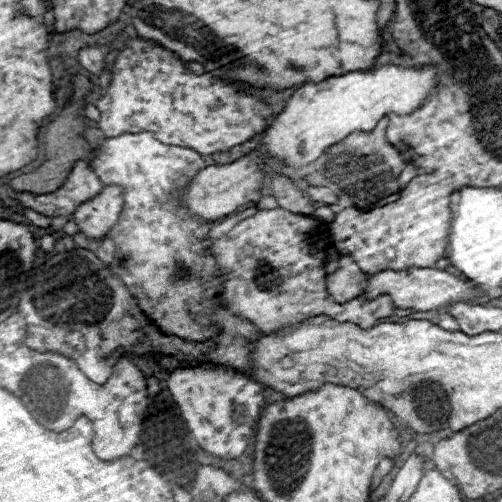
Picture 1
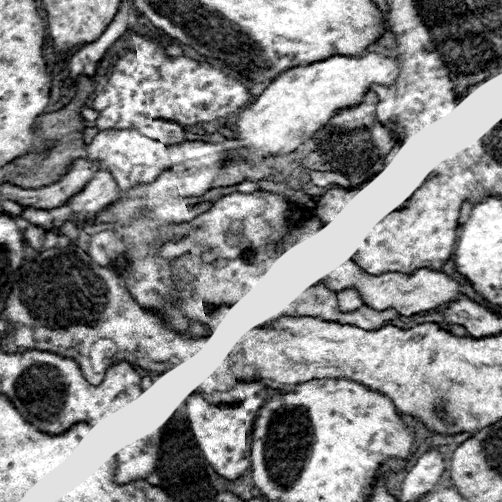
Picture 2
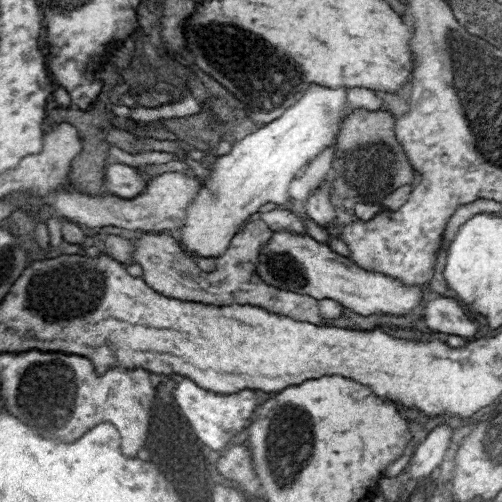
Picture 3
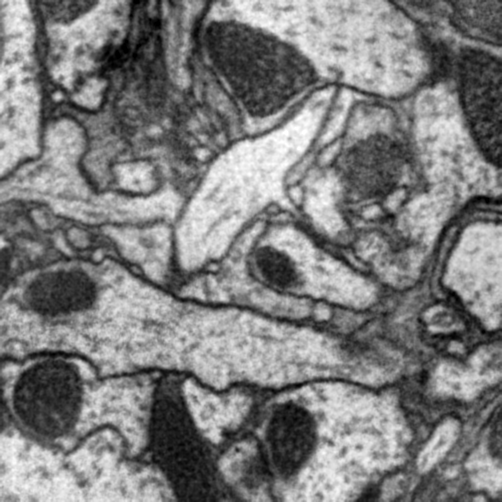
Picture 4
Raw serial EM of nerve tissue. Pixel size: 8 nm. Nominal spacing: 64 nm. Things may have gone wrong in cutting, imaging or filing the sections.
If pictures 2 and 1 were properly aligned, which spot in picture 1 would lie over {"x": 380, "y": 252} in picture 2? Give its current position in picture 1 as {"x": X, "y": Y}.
{"x": 371, "y": 249}

